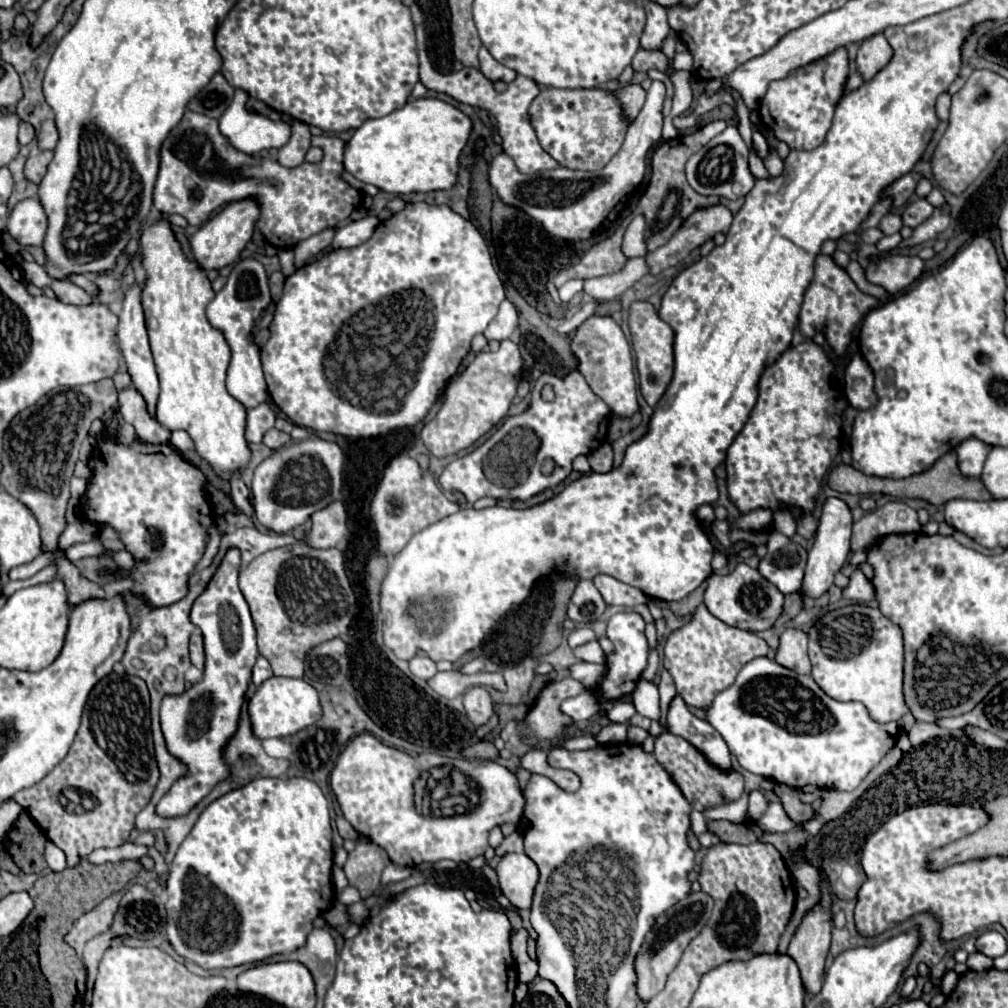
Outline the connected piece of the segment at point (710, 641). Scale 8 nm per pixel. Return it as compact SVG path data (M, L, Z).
M702 604L692 614L692 620L686 626L668 636L664 644L664 668L670 672L676 692L684 698L688 706L706 708L718 692L734 682L736 674L746 662L766 654L768 644L760 636L754 636L748 630L736 630L734 626L720 622Z

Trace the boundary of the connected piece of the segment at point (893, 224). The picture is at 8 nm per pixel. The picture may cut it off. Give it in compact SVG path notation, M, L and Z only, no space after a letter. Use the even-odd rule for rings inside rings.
M886 214L886 216L880 220L880 224L878 224L878 230L880 230L882 234L886 234L886 236L898 232L900 228L902 228L902 220L900 220L900 216L896 216L896 214Z

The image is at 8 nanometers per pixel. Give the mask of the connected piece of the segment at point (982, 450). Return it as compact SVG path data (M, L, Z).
M968 438L964 440L958 448L956 448L956 454L958 454L958 468L960 468L960 474L964 478L978 478L982 474L982 466L986 462L986 456L988 456L988 450L990 446L976 440L976 438Z

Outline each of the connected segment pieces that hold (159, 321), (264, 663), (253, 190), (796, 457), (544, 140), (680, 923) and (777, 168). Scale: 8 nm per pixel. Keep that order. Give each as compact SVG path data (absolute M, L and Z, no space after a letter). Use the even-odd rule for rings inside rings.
M168 222L144 228L140 252L146 270L142 306L160 378L156 422L170 432L186 430L198 456L210 464L216 476L230 480L234 472L242 472L250 462L250 448L244 438L246 408L228 394L224 384L230 348L222 332L212 328L206 318L206 306L214 298L214 290L206 272L182 254Z
M258 656L256 666L254 666L254 672L252 672L252 680L254 680L254 684L260 686L260 684L262 684L264 680L268 680L270 676L272 676L272 668L270 668L268 660L262 658L262 656Z
M186 110L178 128L174 128L162 144L154 206L160 212L184 216L190 226L200 226L222 204L252 198L260 206L256 228L264 238L282 250L294 248L300 240L328 226L338 226L362 202L362 194L340 178L344 172L344 140L323 134L312 136L311 141L313 145L321 145L324 160L318 164L304 162L296 168L284 168L272 158L250 156L236 150L228 138L220 134L216 118Z
M806 340L788 348L760 378L760 392L754 410L742 432L734 438L726 456L728 492L740 512L770 508L774 512L772 530L792 536L796 520L788 510L778 510L778 502L812 512L834 456L840 450L842 412L846 399L831 386L834 366L820 346Z
M544 88L542 94L530 106L532 126L536 128L538 140L544 150L560 162L560 166L570 170L600 170L604 168L610 158L620 150L628 124L622 118L622 108L618 106L616 98L608 90L558 90L558 88Z
M696 892L696 894L690 894L688 898L680 900L670 910L666 910L660 918L656 918L652 930L644 936L644 946L636 954L636 962L634 962L634 970L636 970L636 994L638 994L640 1002L652 1000L664 988L664 982L666 982L668 974L680 962L680 956L682 956L684 948L690 944L690 940L708 922L712 906L714 906L714 900L708 894Z
M770 150L770 152L768 152L768 156L764 158L764 164L766 164L766 170L768 170L772 176L782 174L782 158L778 156L776 150Z

